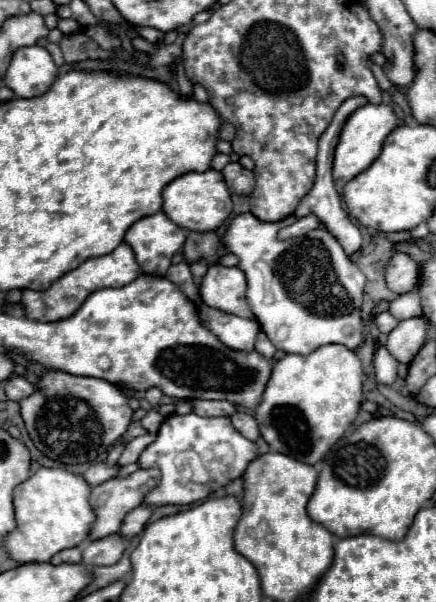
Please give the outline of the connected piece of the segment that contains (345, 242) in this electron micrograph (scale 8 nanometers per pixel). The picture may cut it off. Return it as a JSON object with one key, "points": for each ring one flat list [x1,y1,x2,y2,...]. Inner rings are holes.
{"points":[[356,95,356,97,346,99,346,101,338,107,338,111,336,111,332,123,328,125,328,129,320,135,320,139,318,139,318,157,316,157,316,183,314,183,312,191,300,201,300,205,298,205,296,213,294,213,296,217,306,217,306,215,314,213,314,215,324,223,324,227,340,241,340,245,344,247,344,251,346,251,348,255,352,255,352,253,356,253,356,251,360,249,360,245,362,245,362,233,360,233,358,227,346,217,346,213,344,213,344,209,342,209,340,195,338,195,336,189,334,189,332,161,334,161,334,149,336,149,336,145,338,145,338,137,340,137,340,131,342,131,346,119,348,119,358,107,362,107,364,103,368,103,368,101,366,101,366,97,362,97,362,95]]}

